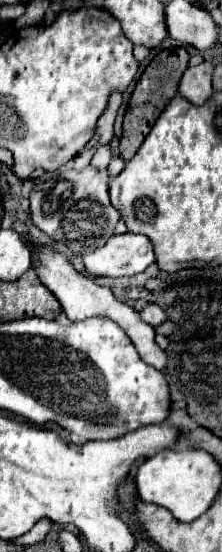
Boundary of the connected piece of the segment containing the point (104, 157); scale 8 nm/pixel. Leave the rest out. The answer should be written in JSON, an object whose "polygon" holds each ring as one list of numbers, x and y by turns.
{"polygon":[[99,146,99,148,95,150,95,154,93,154,91,164,93,164,95,168,107,168,109,162,111,162,111,158,113,158,111,148,109,148,109,146]]}

